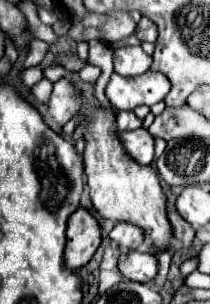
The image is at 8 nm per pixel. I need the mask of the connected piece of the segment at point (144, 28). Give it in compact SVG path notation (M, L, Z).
M141 17L135 35L139 41L155 41L157 39L157 27L147 17Z

